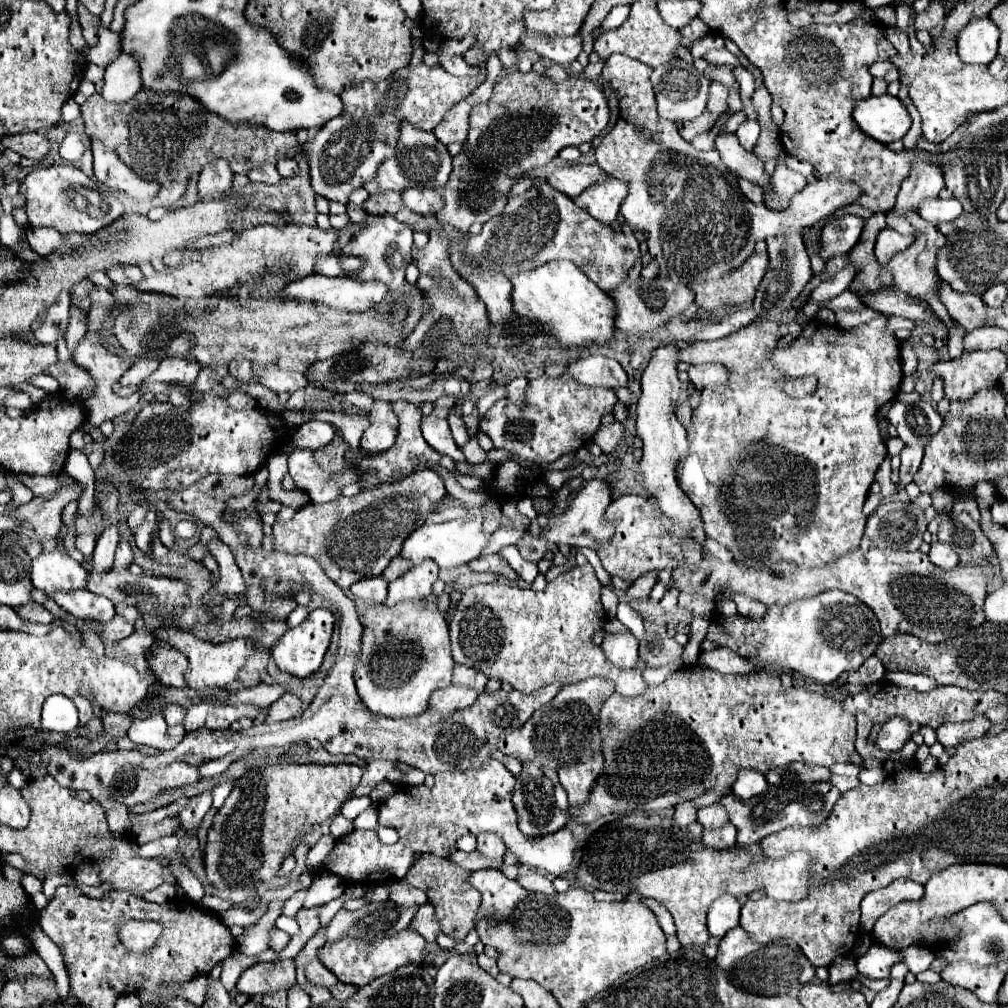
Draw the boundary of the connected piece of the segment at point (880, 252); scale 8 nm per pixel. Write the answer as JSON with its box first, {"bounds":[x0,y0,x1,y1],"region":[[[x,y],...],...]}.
{"bounds":[874,228,914,266],"region":[[[892,228],[880,230],[880,234],[876,236],[876,246],[874,246],[874,254],[878,258],[878,264],[880,266],[888,264],[894,254],[906,250],[912,242],[914,242],[914,236],[904,236]]]}

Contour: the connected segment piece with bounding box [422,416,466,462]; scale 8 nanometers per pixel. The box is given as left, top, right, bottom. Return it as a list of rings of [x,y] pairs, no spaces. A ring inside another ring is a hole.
[[[424,416],[424,420],[422,420],[422,434],[424,434],[424,440],[434,450],[438,450],[440,454],[450,456],[454,462],[464,462],[466,460],[464,454],[462,454],[462,450],[456,446],[456,442],[454,442],[454,438],[450,434],[448,420]]]

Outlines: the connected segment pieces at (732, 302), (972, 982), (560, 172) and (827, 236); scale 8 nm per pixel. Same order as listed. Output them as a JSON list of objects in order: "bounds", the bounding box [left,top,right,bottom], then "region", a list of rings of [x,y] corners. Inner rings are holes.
[{"bounds":[692,252,768,312],"region":[[[754,252],[738,270],[714,282],[698,282],[692,286],[696,304],[708,312],[726,306],[740,306],[754,300],[754,294],[768,270],[768,254]]]},{"bounds":[940,962,1004,1002],"region":[[[966,962],[948,964],[940,972],[940,976],[952,986],[960,986],[974,992],[982,1002],[996,1002],[996,994],[1004,980],[1004,974],[996,966],[974,968]]]},{"bounds":[546,164,610,198],"region":[[[572,164],[556,168],[546,178],[554,190],[574,198],[582,194],[586,188],[610,180],[610,174],[606,174],[598,164]]]},{"bounds":[820,216,862,258],"region":[[[842,216],[826,220],[820,232],[820,254],[822,258],[832,258],[836,254],[848,254],[862,234],[862,218]]]}]

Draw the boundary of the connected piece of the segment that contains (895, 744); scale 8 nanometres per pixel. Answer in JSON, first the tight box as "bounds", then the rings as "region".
{"bounds":[874,716,910,752],"region":[[[894,716],[880,728],[874,746],[878,750],[884,750],[884,752],[898,752],[908,740],[910,740],[908,722],[898,718],[898,716]]]}

